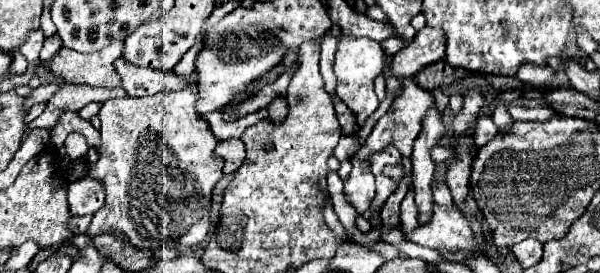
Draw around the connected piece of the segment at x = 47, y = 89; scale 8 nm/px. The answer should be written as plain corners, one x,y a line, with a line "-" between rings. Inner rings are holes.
42,84
40,88
36,88
34,90
34,94
32,94
32,98
26,98
26,106
32,106
34,102
48,102
50,100
50,96
54,94
54,92
58,92
62,88
62,84

